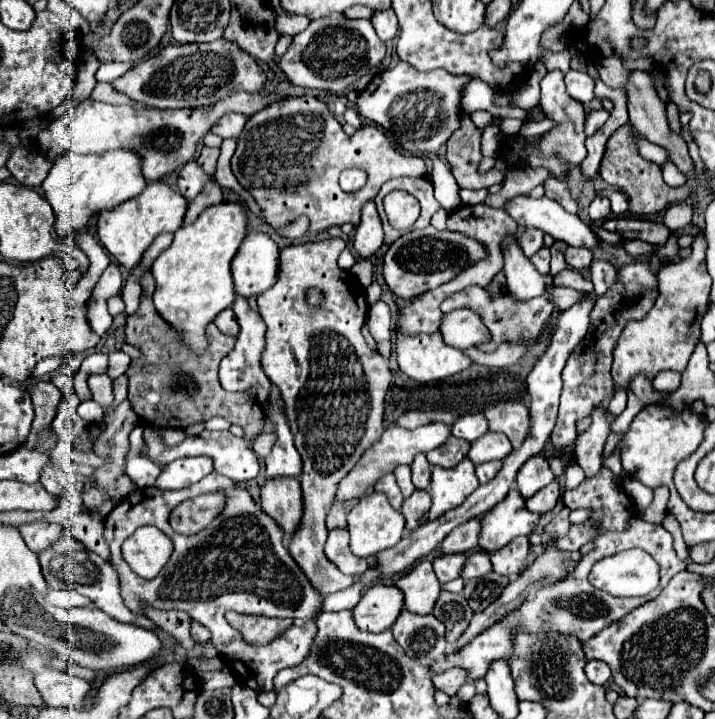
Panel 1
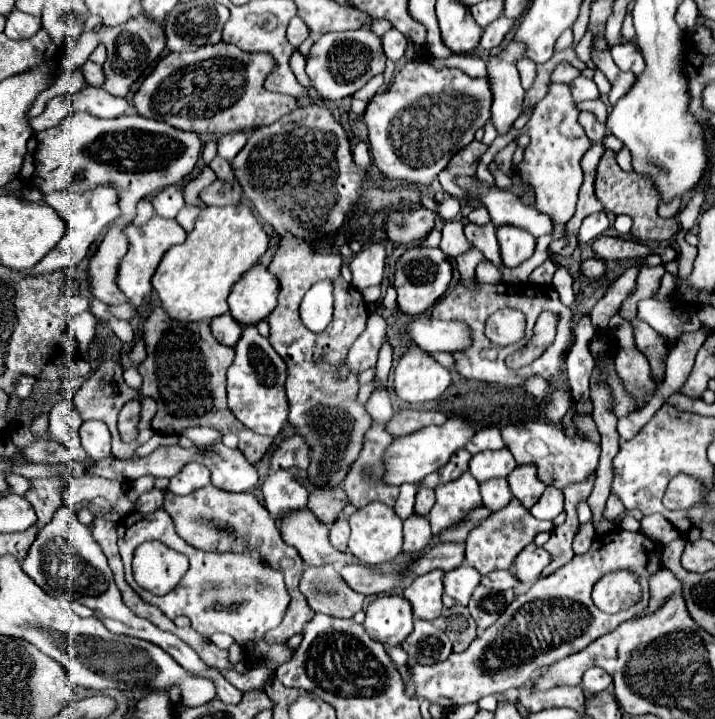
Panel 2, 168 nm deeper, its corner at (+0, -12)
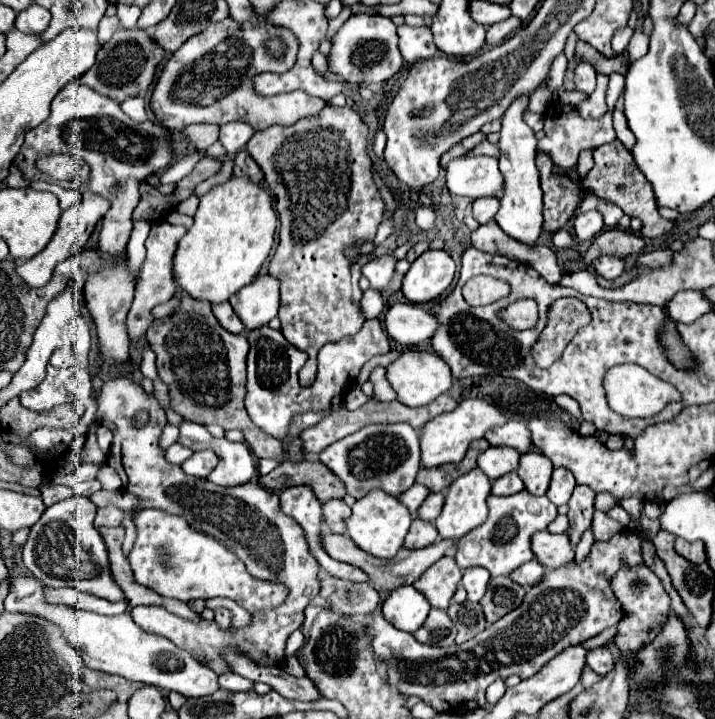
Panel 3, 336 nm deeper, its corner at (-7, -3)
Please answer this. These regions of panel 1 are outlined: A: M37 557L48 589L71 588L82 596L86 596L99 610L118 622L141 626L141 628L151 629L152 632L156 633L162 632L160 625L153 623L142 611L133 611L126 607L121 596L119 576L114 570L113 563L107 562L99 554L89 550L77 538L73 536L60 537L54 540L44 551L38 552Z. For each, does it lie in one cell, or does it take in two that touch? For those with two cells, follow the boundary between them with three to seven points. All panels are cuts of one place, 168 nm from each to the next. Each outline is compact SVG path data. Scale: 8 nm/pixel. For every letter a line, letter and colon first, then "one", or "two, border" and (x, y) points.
A: one

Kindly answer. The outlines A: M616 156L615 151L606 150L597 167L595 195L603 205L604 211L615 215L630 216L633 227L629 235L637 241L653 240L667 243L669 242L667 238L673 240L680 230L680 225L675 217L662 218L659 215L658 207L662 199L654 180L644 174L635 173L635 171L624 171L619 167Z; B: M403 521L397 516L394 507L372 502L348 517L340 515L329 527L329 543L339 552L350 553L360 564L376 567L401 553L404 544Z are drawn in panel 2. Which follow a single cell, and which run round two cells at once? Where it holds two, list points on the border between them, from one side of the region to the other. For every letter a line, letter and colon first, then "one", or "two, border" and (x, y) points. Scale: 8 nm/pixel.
A: one
B: two, border (348, 517), (349, 535), (348, 552)

